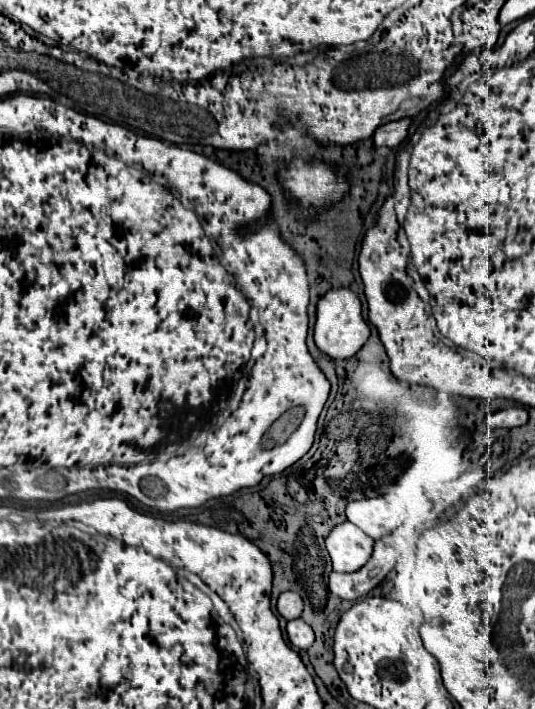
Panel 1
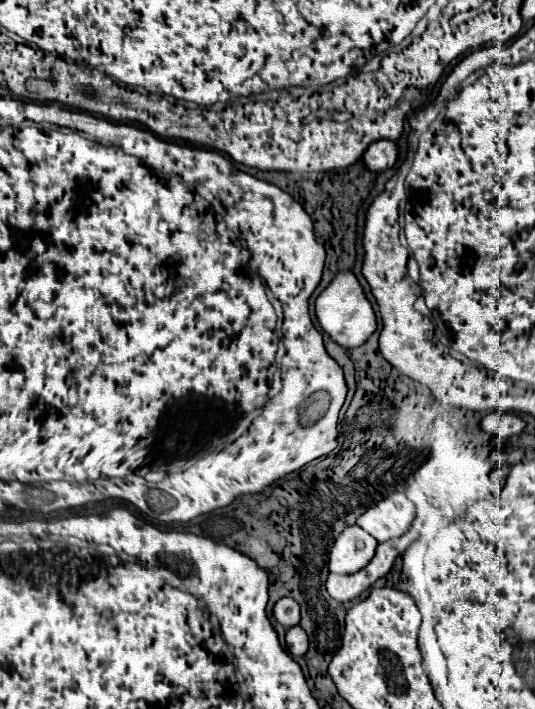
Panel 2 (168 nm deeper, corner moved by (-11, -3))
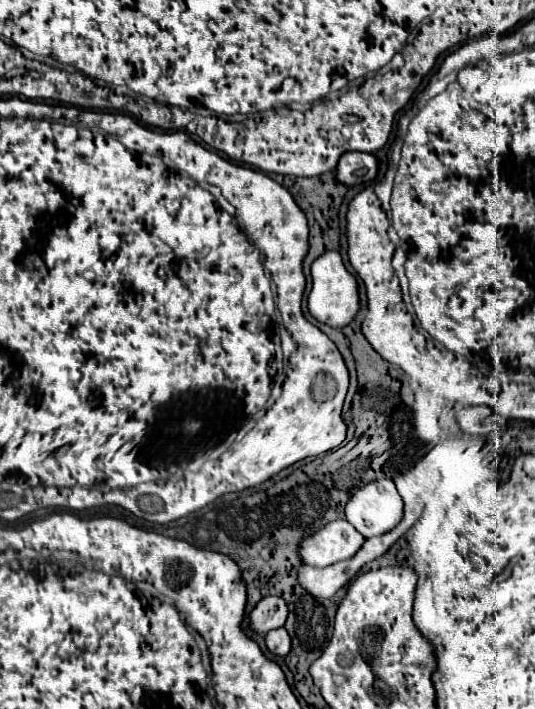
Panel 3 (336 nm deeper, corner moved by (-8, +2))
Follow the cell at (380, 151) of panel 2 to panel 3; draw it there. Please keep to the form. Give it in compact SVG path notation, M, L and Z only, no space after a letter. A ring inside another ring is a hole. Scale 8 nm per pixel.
M350 151L340 157L336 167L336 179L346 185L372 181L378 175L378 167L380 167L380 161L374 153Z

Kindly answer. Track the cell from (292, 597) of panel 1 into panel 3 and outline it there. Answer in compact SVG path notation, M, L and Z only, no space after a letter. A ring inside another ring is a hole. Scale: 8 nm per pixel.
M264 597L250 613L250 627L256 633L268 633L286 623L288 607L280 597Z

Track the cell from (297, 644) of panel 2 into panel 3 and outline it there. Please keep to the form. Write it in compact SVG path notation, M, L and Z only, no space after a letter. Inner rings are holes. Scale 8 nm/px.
M284 627L266 633L266 647L272 653L276 653L280 657L286 657L290 653L290 645L292 645L292 641L290 641L290 635L288 635L288 631Z

